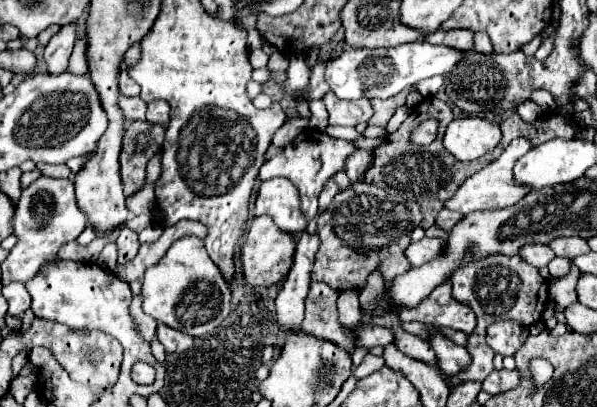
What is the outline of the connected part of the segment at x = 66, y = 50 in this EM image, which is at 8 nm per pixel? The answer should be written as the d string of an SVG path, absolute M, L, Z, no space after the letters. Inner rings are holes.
M75 25L61 27L61 31L49 41L43 59L51 75L61 75L63 71L67 71L67 61L73 51L73 45L75 45Z

